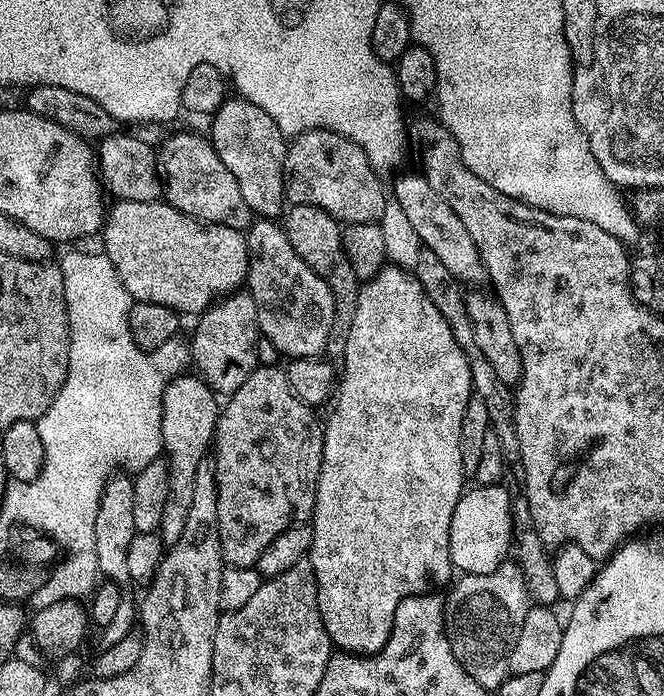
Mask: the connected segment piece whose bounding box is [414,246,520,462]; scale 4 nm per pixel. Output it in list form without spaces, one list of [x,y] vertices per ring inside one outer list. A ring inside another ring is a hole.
[[[425,246],[421,247],[418,254],[414,275],[422,286],[422,290],[426,290],[430,302],[434,302],[434,306],[438,306],[442,318],[446,318],[446,326],[450,326],[450,334],[454,334],[454,342],[458,342],[462,354],[466,354],[466,362],[470,366],[470,374],[472,375],[473,393],[478,398],[482,398],[482,402],[486,402],[486,414],[488,415],[490,430],[498,434],[498,440],[504,450],[505,461],[519,461],[518,434],[516,433],[516,423],[512,421],[516,409],[514,392],[509,384],[502,382],[502,378],[498,378],[494,366],[490,366],[486,354],[482,354],[481,348],[478,347],[478,341],[474,338],[474,322],[470,322],[470,314],[466,312],[465,289],[454,274],[442,264],[438,255],[434,254],[434,250]]]

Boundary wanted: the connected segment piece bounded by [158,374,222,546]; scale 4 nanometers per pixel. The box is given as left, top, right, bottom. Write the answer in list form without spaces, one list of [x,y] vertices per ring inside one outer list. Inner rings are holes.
[[[188,375],[175,376],[162,394],[162,452],[166,457],[170,478],[170,486],[166,490],[166,506],[162,509],[162,522],[158,529],[164,546],[177,542],[185,529],[189,507],[193,501],[194,478],[198,464],[206,460],[213,447],[216,423],[222,407],[210,385],[205,384],[199,375]]]

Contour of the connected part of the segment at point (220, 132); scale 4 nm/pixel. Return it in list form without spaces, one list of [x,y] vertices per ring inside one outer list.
[[[237,96],[225,99],[224,104],[211,117],[209,140],[226,168],[234,174],[241,187],[242,198],[253,215],[275,219],[285,209],[284,166],[288,155],[288,140],[274,118],[249,100]]]

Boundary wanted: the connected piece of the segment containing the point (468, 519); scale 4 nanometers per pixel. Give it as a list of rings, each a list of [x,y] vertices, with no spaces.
[[[503,483],[469,487],[461,496],[458,506],[454,506],[448,547],[453,569],[464,574],[490,574],[490,570],[509,559],[514,544],[513,497],[508,496],[504,487]]]

